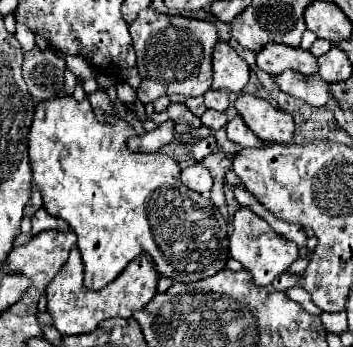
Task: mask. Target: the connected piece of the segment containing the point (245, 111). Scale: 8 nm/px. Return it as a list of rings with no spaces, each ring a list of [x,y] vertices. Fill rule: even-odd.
[[[243,94],[233,102],[233,106],[245,120],[245,124],[251,128],[251,132],[257,134],[261,140],[289,142],[293,138],[293,118],[287,112],[273,108],[267,100],[253,94]]]

